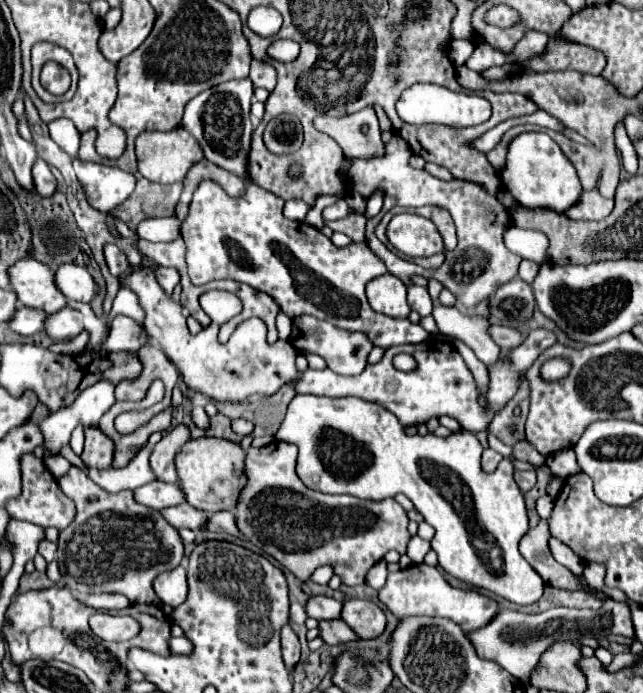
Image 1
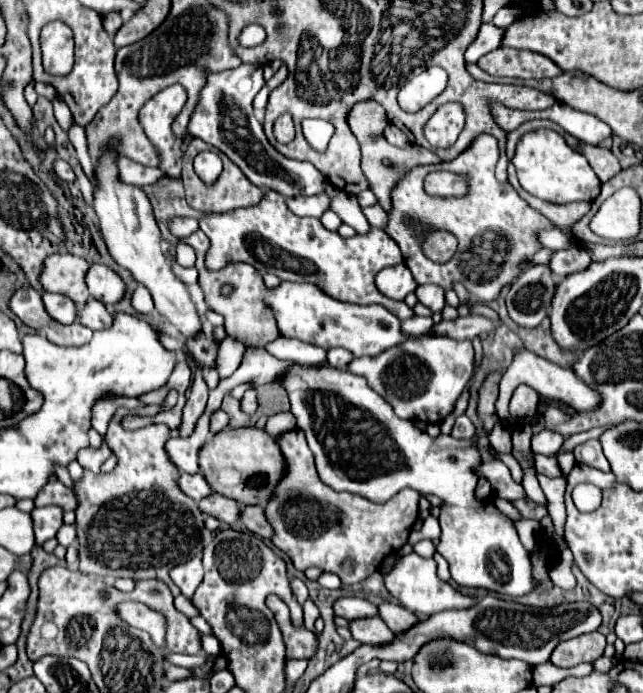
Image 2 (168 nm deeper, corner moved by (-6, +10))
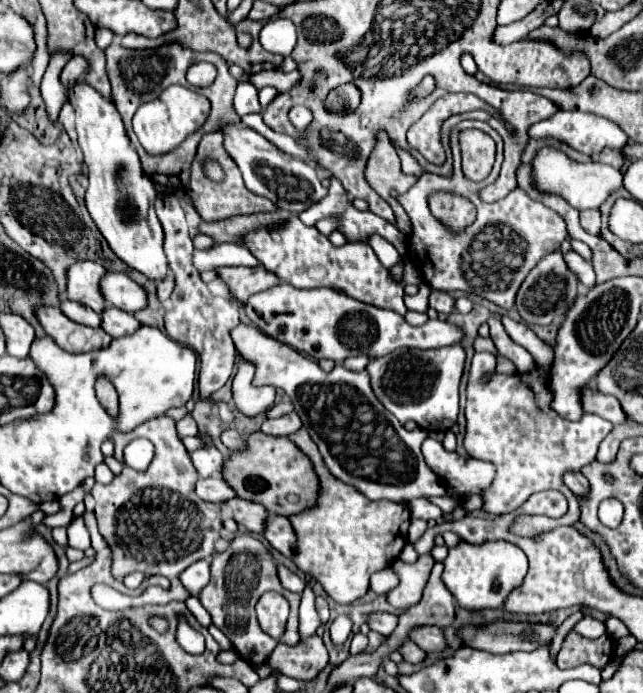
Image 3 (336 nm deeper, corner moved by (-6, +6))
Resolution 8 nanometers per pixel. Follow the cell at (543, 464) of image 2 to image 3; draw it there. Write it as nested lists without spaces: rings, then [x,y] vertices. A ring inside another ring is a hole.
[[[567,472],[567,474],[563,474],[563,480],[565,480],[565,484],[567,484],[577,496],[585,496],[585,492],[587,492],[587,480],[583,478],[581,472]]]

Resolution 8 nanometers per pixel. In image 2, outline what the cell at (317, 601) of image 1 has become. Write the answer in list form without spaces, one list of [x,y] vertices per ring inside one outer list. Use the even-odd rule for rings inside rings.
[[[349,596],[349,598],[339,598],[335,602],[335,614],[341,616],[341,618],[347,618],[347,620],[359,620],[359,618],[373,618],[373,616],[379,616],[377,614],[377,606],[365,598],[355,598],[355,596]]]

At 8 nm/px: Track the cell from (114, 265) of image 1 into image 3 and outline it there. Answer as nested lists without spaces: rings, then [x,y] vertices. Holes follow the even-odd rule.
[[[77,82],[69,90],[69,102],[73,104],[75,114],[77,114],[75,124],[77,124],[77,134],[79,134],[79,146],[83,150],[85,164],[89,168],[89,188],[85,194],[85,204],[87,204],[87,210],[89,210],[95,226],[107,240],[109,248],[117,254],[117,258],[121,258],[129,268],[145,274],[153,282],[165,280],[169,266],[167,266],[167,258],[163,252],[163,230],[155,230],[155,234],[153,234],[149,228],[149,208],[151,208],[153,200],[157,198],[157,192],[153,188],[151,178],[147,174],[143,174],[143,170],[141,170],[139,156],[137,156],[135,148],[131,146],[129,136],[125,134],[121,116],[117,114],[113,102],[101,98],[91,86],[85,86],[81,82]]]

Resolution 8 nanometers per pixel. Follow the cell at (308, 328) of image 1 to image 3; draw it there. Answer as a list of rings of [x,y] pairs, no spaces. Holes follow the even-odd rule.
[[[277,284],[265,292],[253,294],[245,312],[249,320],[265,330],[267,336],[291,346],[313,358],[331,358],[341,364],[349,356],[367,354],[371,358],[385,356],[397,348],[441,348],[459,344],[465,336],[461,326],[441,320],[427,320],[423,326],[409,326],[405,318],[393,310],[363,304],[333,288],[301,290],[291,284]]]

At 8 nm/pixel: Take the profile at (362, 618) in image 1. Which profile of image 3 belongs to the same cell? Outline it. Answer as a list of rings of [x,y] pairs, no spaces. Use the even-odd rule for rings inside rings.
[[[415,626],[409,630],[409,638],[425,652],[441,652],[445,648],[443,632],[437,626]]]

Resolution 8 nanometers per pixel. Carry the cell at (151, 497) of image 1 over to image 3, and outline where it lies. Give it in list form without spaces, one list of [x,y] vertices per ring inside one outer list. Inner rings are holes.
[[[221,474],[211,476],[211,478],[199,478],[195,484],[195,492],[201,500],[205,502],[213,502],[213,504],[223,504],[225,500],[233,498],[235,492],[225,484],[225,480],[221,478]]]

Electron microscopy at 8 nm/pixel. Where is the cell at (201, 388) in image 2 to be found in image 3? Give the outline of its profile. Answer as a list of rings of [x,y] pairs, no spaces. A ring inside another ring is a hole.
[[[159,194],[155,200],[155,210],[165,232],[165,254],[169,260],[169,270],[175,278],[175,290],[171,294],[173,310],[165,314],[165,330],[169,338],[197,352],[199,358],[199,400],[207,400],[217,392],[233,374],[235,366],[235,346],[229,336],[229,330],[239,324],[239,306],[227,298],[213,296],[207,284],[199,278],[199,272],[191,264],[191,236],[187,232],[185,212],[179,206],[177,196]]]

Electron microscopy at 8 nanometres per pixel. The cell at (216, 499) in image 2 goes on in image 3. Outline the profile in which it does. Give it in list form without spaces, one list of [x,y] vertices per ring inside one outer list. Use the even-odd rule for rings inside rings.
[[[231,498],[225,504],[231,508],[233,520],[239,526],[243,526],[251,534],[261,534],[261,526],[265,524],[265,514],[267,514],[267,510],[261,504],[241,498]]]

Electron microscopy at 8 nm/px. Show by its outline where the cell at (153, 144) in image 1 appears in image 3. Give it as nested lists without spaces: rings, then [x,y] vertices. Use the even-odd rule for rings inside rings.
[[[169,86],[155,100],[145,102],[133,116],[133,130],[149,154],[165,154],[179,146],[191,130],[201,126],[209,114],[209,100],[189,88]]]

